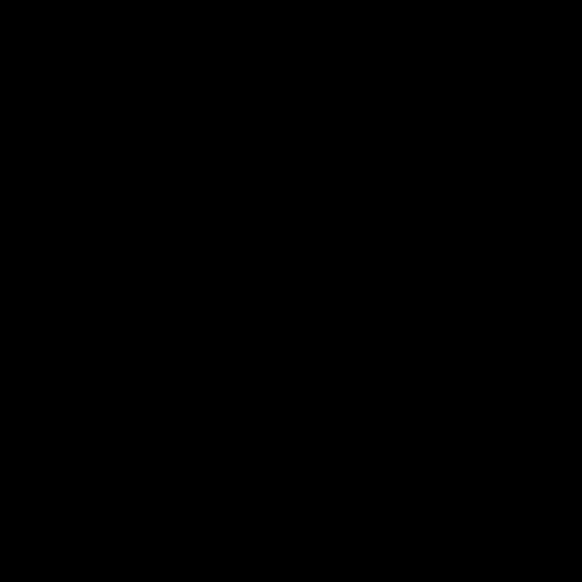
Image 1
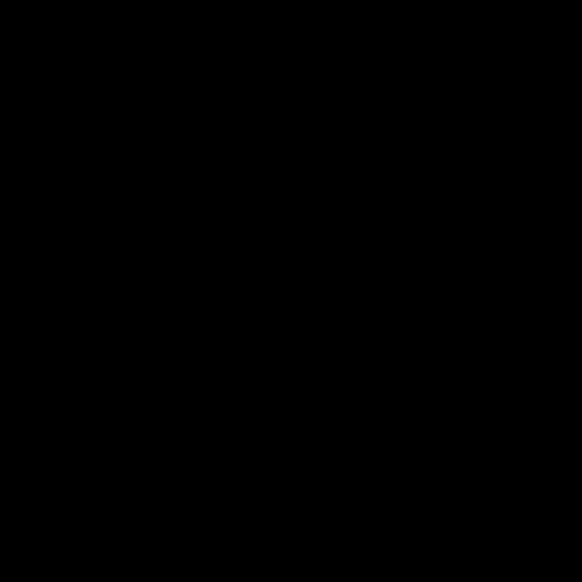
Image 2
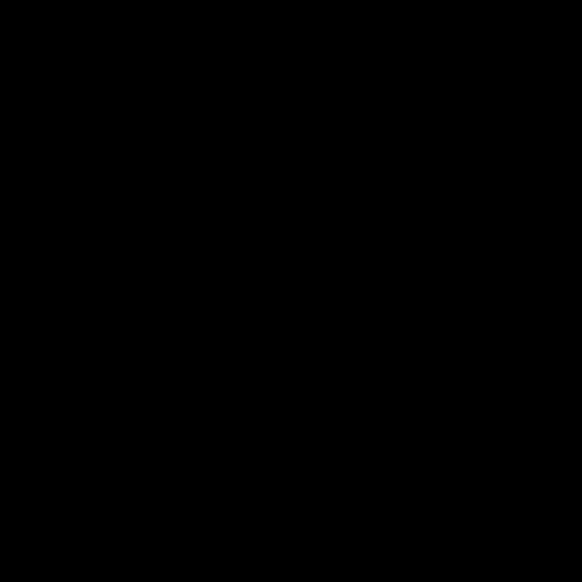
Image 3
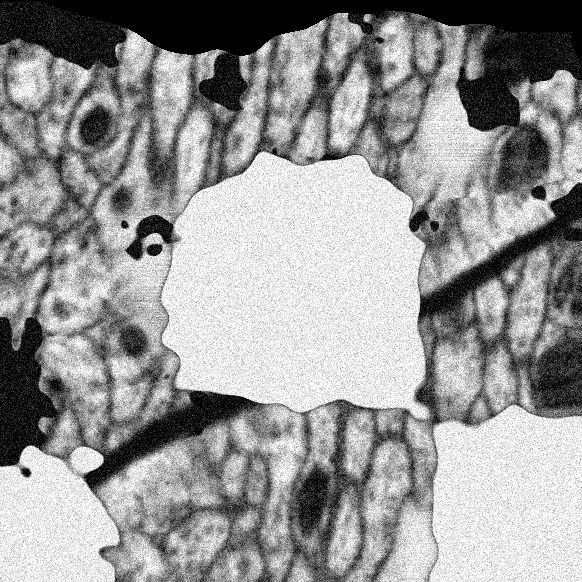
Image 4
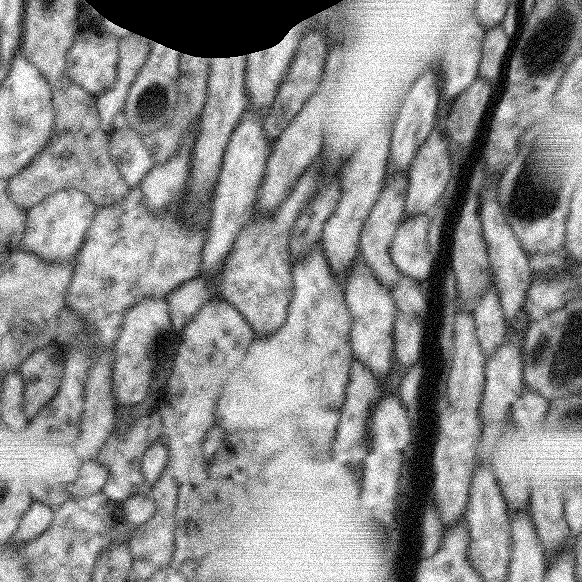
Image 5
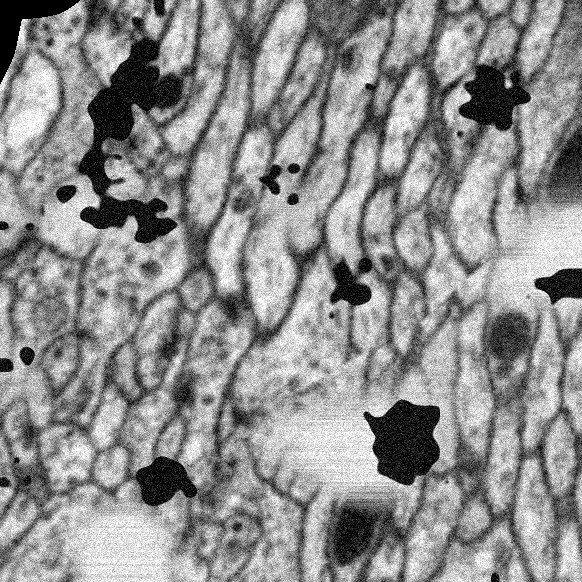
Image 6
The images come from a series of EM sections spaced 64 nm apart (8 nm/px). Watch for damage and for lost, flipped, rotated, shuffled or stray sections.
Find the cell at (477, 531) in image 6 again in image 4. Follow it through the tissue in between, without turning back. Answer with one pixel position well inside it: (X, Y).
(423, 433)

